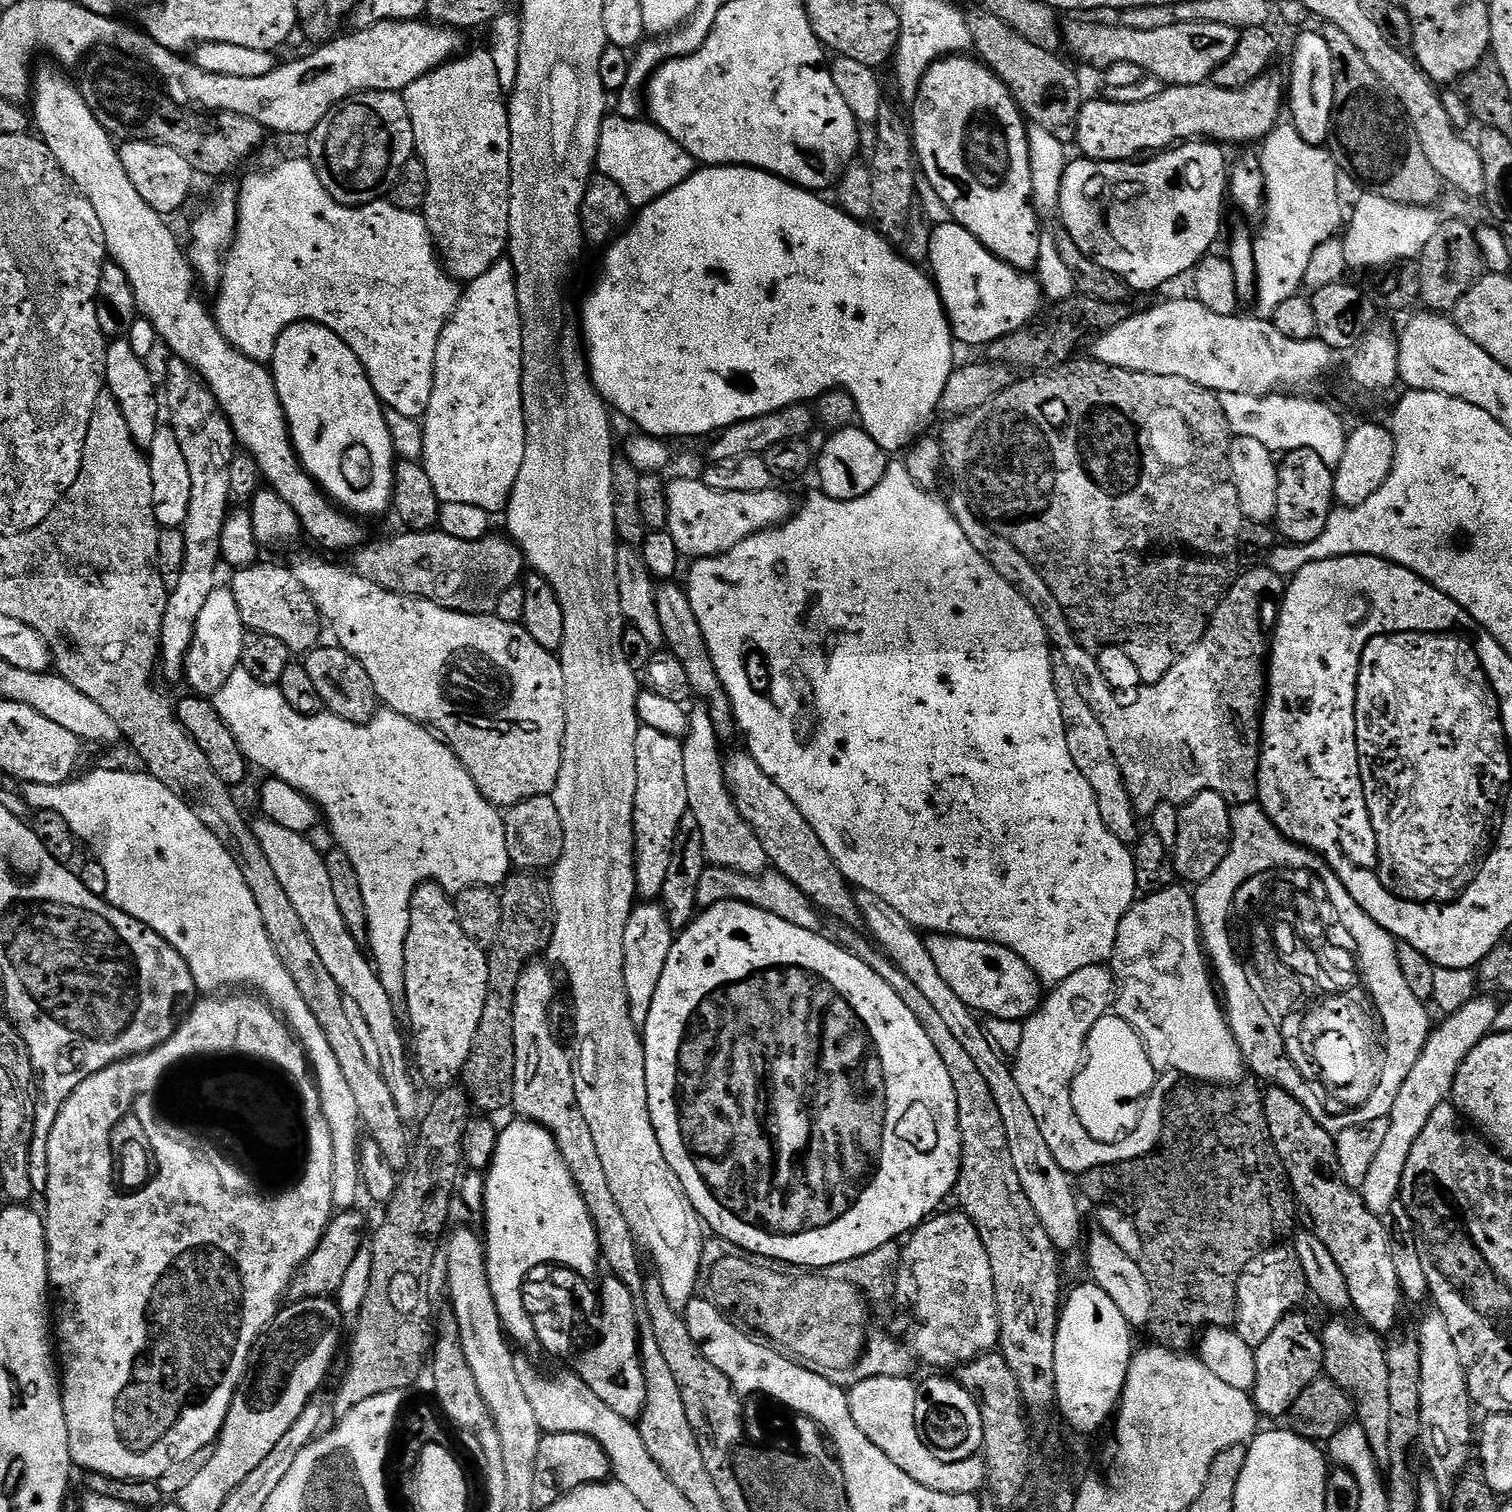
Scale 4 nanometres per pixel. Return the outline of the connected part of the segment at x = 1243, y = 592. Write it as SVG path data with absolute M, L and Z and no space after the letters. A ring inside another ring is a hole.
M956 490L952 497L947 497L946 503L958 526L962 526L966 538L970 538L970 546L985 556L990 566L994 566L994 570L998 570L1006 582L1016 587L1042 618L1053 649L1059 659L1070 666L1070 670L1074 670L1074 678L1082 698L1086 698L1086 706L1094 710L1098 722L1102 722L1102 730L1106 730L1106 738L1110 738L1112 753L1122 770L1124 785L1141 817L1148 818L1160 803L1183 806L1203 792L1216 792L1232 806L1250 804L1257 799L1260 730L1266 703L1266 661L1270 656L1270 636L1264 633L1264 620L1260 615L1268 604L1268 596L1283 597L1285 577L1280 577L1272 568L1260 568L1264 566L1249 567L1252 568L1249 572L1241 571L1212 615L1212 623L1205 630L1203 640L1199 640L1177 664L1170 666L1166 678L1141 687L1135 693L1136 701L1133 704L1120 705L1116 704L1117 693L1113 692L1106 678L1102 678L1096 656L1080 645L1062 606L1058 606L1058 598L1050 594L1046 578L1038 574L1030 558L1026 558L1022 550L1015 548L1005 536L995 532L985 522L984 517L973 508L967 492Z

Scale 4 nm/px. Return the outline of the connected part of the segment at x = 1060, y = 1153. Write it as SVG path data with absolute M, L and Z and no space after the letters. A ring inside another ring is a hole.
M1095 964L1070 974L1062 983L1055 985L1052 992L1043 997L1039 1010L1023 1021L1024 1037L1020 1040L1020 1049L1016 1052L1015 1063L1040 1064L1036 1072L1036 1081L1023 1081L1026 1102L1034 1110L1046 1138L1046 1146L1069 1174L1082 1174L1091 1168L1097 1168L1101 1157L1096 1157L1094 1149L1097 1142L1087 1133L1087 1128L1079 1121L1071 1100L1072 1084L1086 1059L1088 1036L1091 1028L1103 1016L1109 1015L1118 992L1116 977L1111 967Z

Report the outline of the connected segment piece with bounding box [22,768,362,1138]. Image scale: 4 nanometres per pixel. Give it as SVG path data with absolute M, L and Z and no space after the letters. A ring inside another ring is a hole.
M100 768L89 776L81 775L66 784L24 784L24 800L36 812L62 814L77 841L84 843L85 840L100 847L98 863L106 870L104 899L170 942L174 950L182 954L186 966L190 966L197 986L209 984L212 988L251 990L280 1013L307 1053L322 1098L327 1129L336 1138L340 1138L343 1132L358 1135L362 1132L362 1117L354 1090L343 1074L338 1056L326 1040L318 1018L314 1018L306 998L302 998L302 990L298 990L294 978L290 978L289 971L282 964L282 958L278 956L278 950L262 920L262 910L246 884L246 878L242 878L242 870L238 870L238 862L234 862L226 846L222 846L222 842L218 842L218 838L214 838L214 834L202 826L202 822L198 822L198 814L190 810L181 796L162 786L162 782L149 776L147 771L139 771L119 772L116 768Z

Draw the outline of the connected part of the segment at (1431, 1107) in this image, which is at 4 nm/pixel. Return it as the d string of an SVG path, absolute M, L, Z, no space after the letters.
M1488 994L1481 995L1462 1006L1456 1013L1449 1015L1444 1024L1431 1029L1428 1041L1418 1058L1414 1068L1406 1076L1397 1098L1391 1102L1392 1111L1388 1116L1390 1131L1370 1166L1370 1174L1366 1174L1366 1182L1362 1195L1369 1210L1377 1214L1391 1213L1393 1204L1397 1203L1402 1186L1402 1174L1406 1170L1406 1158L1410 1158L1410 1150L1414 1150L1414 1142L1418 1142L1418 1134L1430 1122L1430 1114L1438 1110L1438 1106L1451 1097L1454 1078L1466 1062L1466 1054L1478 1046L1492 1032L1494 1018L1498 1018L1501 1005L1494 1002Z

